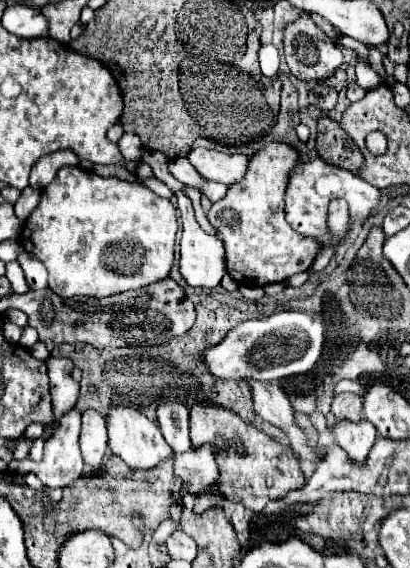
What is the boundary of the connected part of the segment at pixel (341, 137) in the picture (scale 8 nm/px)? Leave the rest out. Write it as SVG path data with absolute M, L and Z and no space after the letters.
M321 117L317 121L317 153L325 161L341 165L353 173L357 173L363 161L353 139L339 127L339 123L329 117Z

